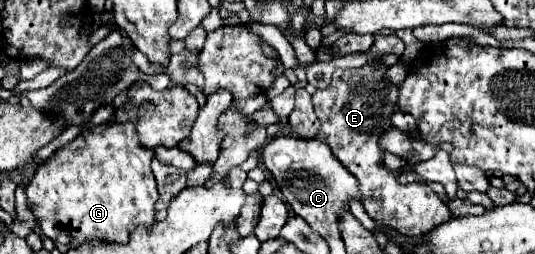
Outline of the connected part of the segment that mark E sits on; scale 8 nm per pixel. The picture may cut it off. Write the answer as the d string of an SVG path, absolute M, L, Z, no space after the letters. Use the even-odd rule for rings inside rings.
M378 58L362 68L348 68L346 72L336 72L328 88L318 90L314 98L314 110L322 122L320 132L314 136L326 142L332 154L360 180L360 192L364 192L364 210L372 220L382 222L408 236L424 234L444 220L450 218L448 206L436 196L432 188L424 184L398 182L398 174L384 166L386 150L378 144L384 130L392 126L390 114L398 110L400 88L388 82L388 66L378 64Z

